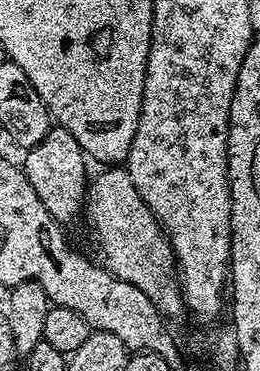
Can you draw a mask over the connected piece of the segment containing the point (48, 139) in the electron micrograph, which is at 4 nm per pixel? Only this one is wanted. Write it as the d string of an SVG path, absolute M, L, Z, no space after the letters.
M54 125L29 150L24 151L23 169L27 180L31 180L31 188L35 188L35 196L43 200L43 208L51 212L56 222L68 224L72 218L82 217L87 206L87 178L85 182L85 162L87 155L79 148L79 140L71 136L63 127Z

